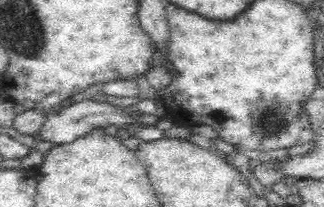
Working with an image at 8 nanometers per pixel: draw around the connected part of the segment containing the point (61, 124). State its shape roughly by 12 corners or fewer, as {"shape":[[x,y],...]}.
{"shape":[[85,99],[47,114],[35,138],[68,144],[96,129],[162,119]]}

